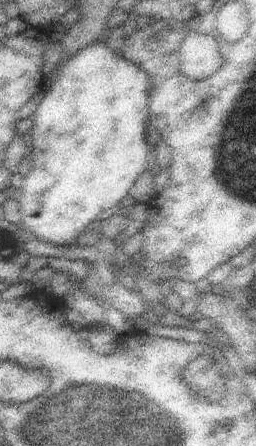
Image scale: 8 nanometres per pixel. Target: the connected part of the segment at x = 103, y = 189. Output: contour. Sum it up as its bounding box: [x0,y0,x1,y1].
[17,42,150,247]

